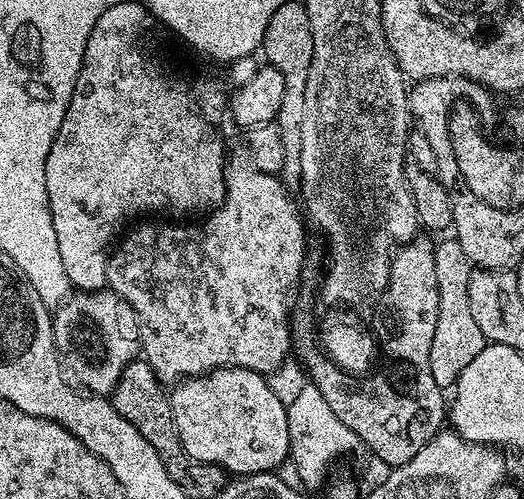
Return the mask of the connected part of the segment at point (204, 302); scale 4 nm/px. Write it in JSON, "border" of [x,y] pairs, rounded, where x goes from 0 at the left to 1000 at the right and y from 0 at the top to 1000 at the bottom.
{"border":[[[469,323],[464,325],[448,325],[443,333],[439,327],[431,335],[433,383],[426,395],[426,407],[393,431],[382,443],[387,445],[382,453],[357,453],[365,449],[326,449],[334,453],[260,451],[256,455],[260,461],[250,471],[244,467],[210,503],[204,519],[204,573],[219,591],[235,597],[258,627],[258,639],[265,651],[265,691],[271,715],[281,719],[281,727],[292,737],[298,758],[313,770],[340,770],[351,758],[376,758],[384,749],[397,749],[401,741],[416,741],[422,733],[458,733],[492,749],[515,754],[550,723],[552,711],[557,707],[548,603],[553,601],[555,587],[561,585],[563,571],[571,565],[571,547],[578,541],[580,439],[574,435],[574,421],[567,405],[567,415],[563,415],[561,401],[548,391],[552,387],[550,375],[527,351],[500,349],[485,333]]]}

